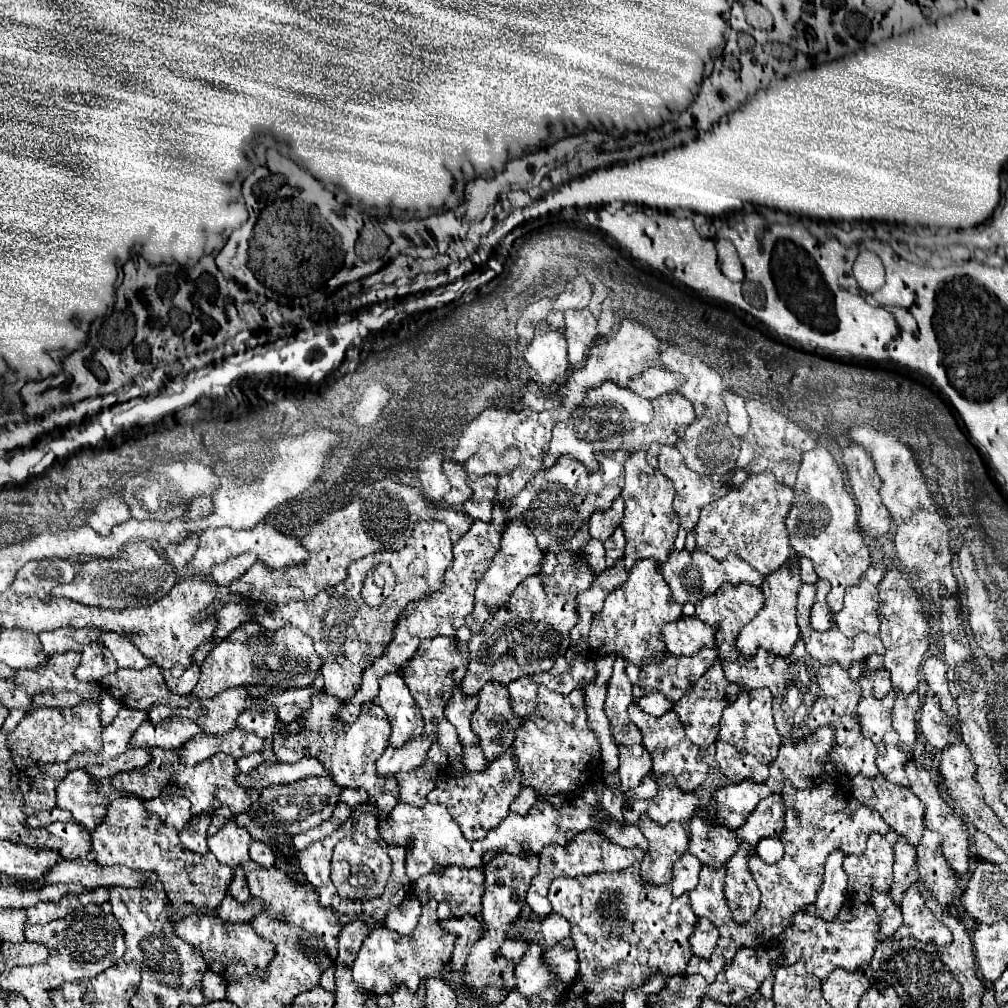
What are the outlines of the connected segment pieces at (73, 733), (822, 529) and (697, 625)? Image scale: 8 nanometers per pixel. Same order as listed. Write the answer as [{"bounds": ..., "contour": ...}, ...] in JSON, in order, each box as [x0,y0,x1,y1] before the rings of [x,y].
[{"bounds":[8,704,102,770],"contour":[[[78,704],[64,708],[36,708],[28,712],[14,732],[8,734],[8,746],[12,750],[14,764],[24,770],[34,764],[68,762],[76,752],[102,752],[102,728],[100,728],[100,706],[98,704]]]},{"bounds":[786,446,870,612],"contour":[[[818,446],[802,456],[796,482],[794,502],[786,520],[790,546],[792,552],[810,558],[816,566],[818,576],[826,578],[832,584],[826,600],[832,612],[838,612],[842,608],[844,590],[858,584],[858,578],[870,566],[870,554],[858,526],[858,510],[848,510],[844,474],[824,446]]]},{"bounds":[662,616,716,656],"contour":[[[680,616],[680,620],[664,624],[662,636],[668,654],[674,656],[694,656],[702,646],[716,648],[714,628],[696,616]]]}]

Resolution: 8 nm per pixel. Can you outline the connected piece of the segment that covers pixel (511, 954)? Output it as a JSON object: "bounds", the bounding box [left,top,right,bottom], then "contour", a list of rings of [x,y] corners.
{"bounds":[500,938,530,962],"contour":[[[506,938],[504,944],[500,944],[500,956],[504,956],[506,960],[512,960],[512,962],[520,962],[524,958],[524,954],[528,952],[530,948],[530,942],[526,940],[516,940],[516,938]]]}

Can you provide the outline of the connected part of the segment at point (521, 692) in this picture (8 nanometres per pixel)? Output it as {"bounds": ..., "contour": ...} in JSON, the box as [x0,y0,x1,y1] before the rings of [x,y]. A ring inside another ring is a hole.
{"bounds":[508,676,538,718],"contour":[[[524,676],[520,680],[514,680],[512,684],[508,684],[510,696],[512,696],[512,710],[522,716],[528,718],[532,712],[536,712],[538,708],[538,682],[534,676]]]}

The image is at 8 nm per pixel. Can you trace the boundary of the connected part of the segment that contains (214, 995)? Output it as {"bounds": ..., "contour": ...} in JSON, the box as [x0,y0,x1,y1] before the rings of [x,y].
{"bounds":[202,970,226,1002],"contour":[[[208,970],[204,974],[204,980],[202,980],[202,994],[204,998],[210,1002],[210,1000],[224,1000],[226,996],[226,982],[222,980],[222,976],[214,976],[212,970]]]}

